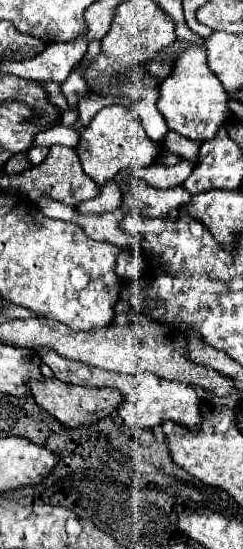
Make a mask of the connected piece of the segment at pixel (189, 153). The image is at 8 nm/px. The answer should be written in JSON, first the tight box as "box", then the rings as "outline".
{"box":[162,132,200,162],"outline":[[[168,132],[168,134],[164,136],[162,144],[164,144],[164,150],[168,150],[168,152],[180,156],[180,158],[186,158],[186,160],[190,160],[190,162],[196,162],[198,146],[200,146],[198,142],[192,142],[192,140],[188,140],[188,138],[184,138],[184,136],[178,136],[176,132]]]}

